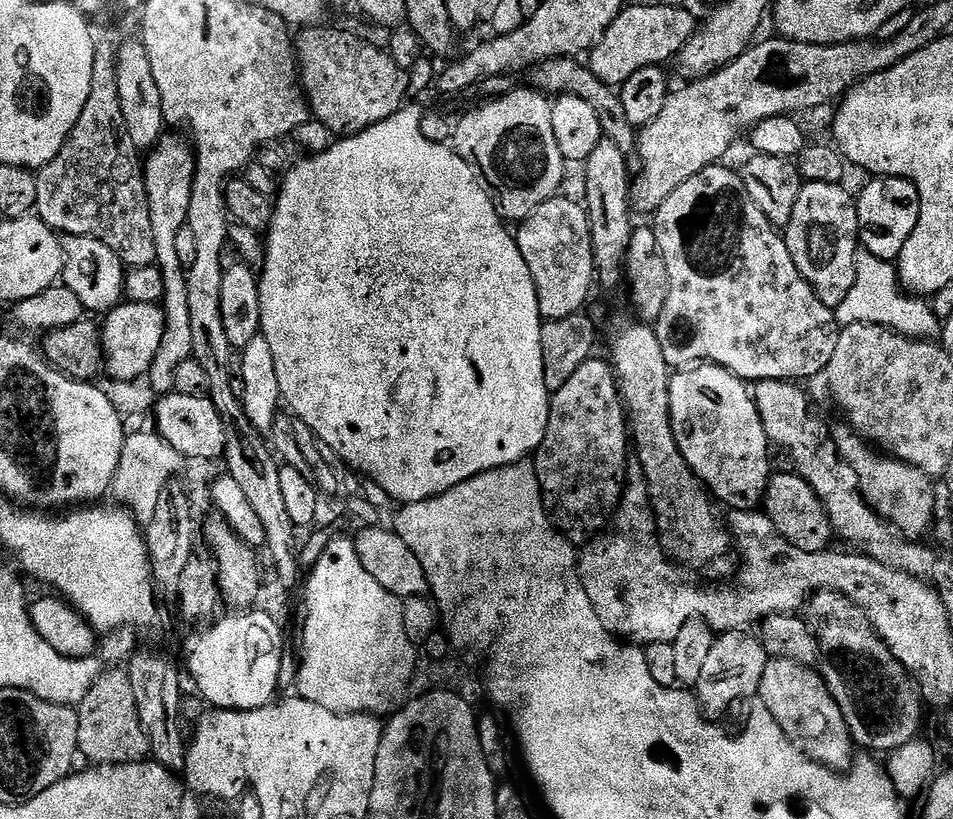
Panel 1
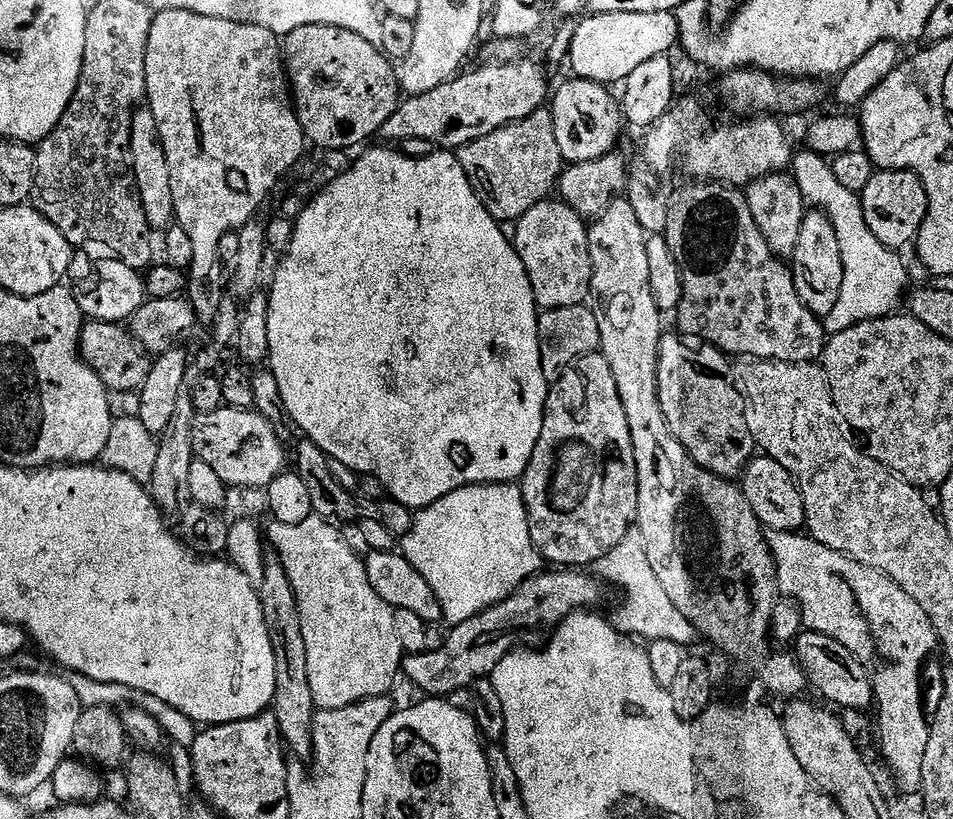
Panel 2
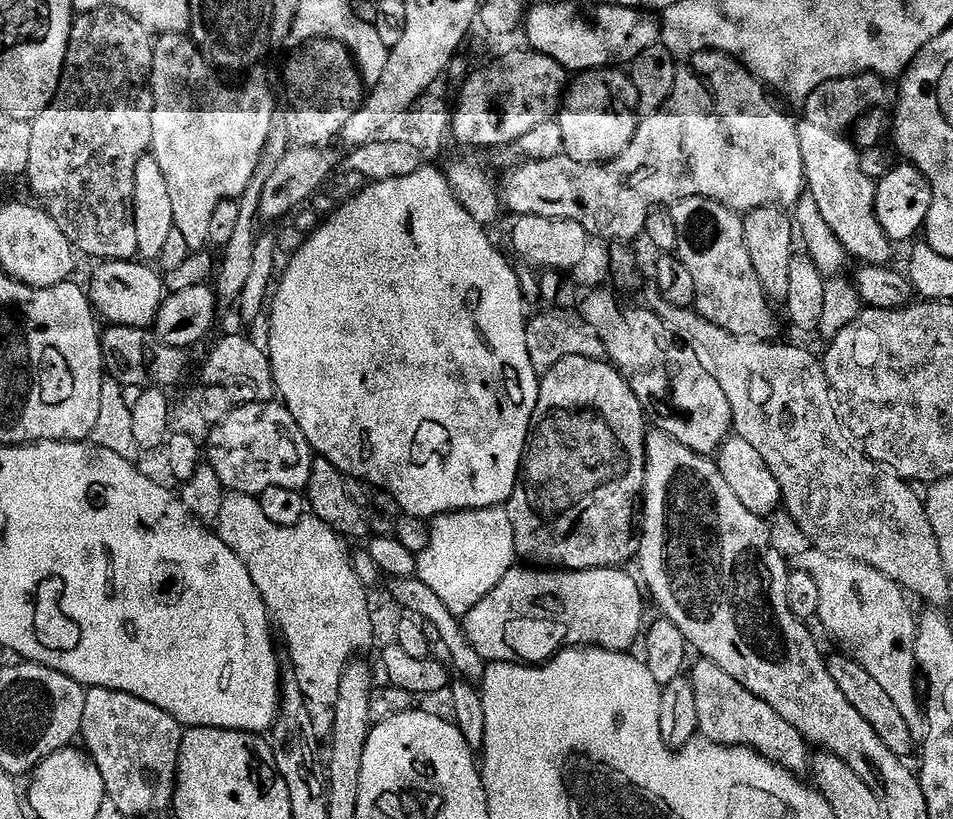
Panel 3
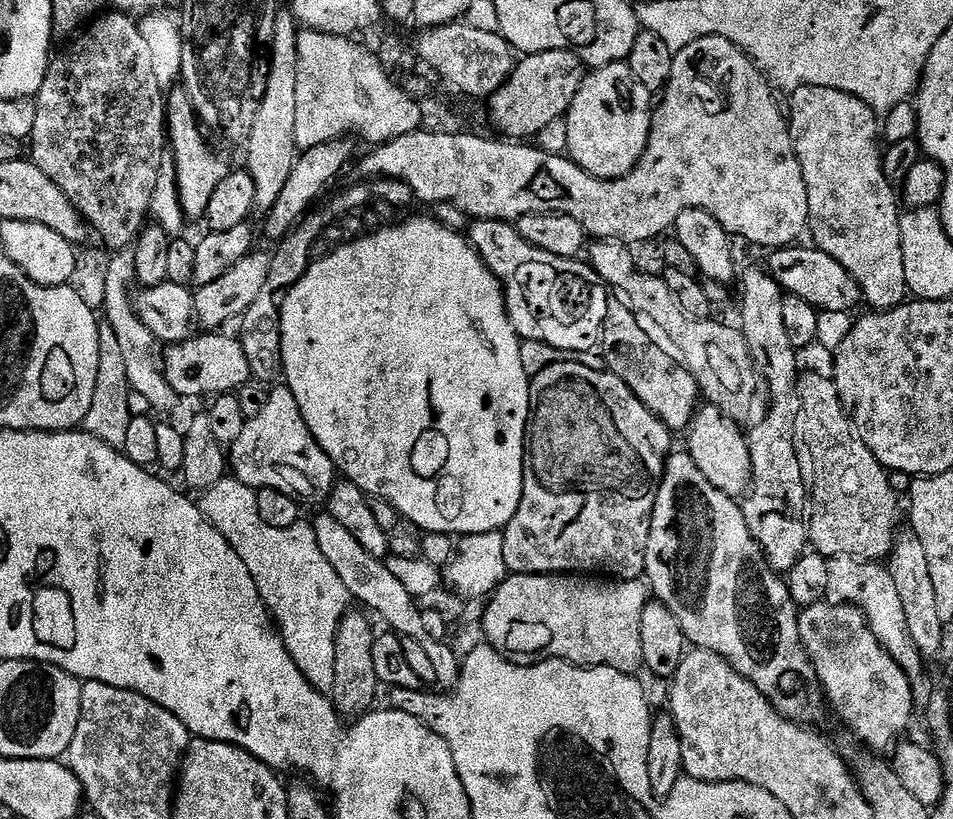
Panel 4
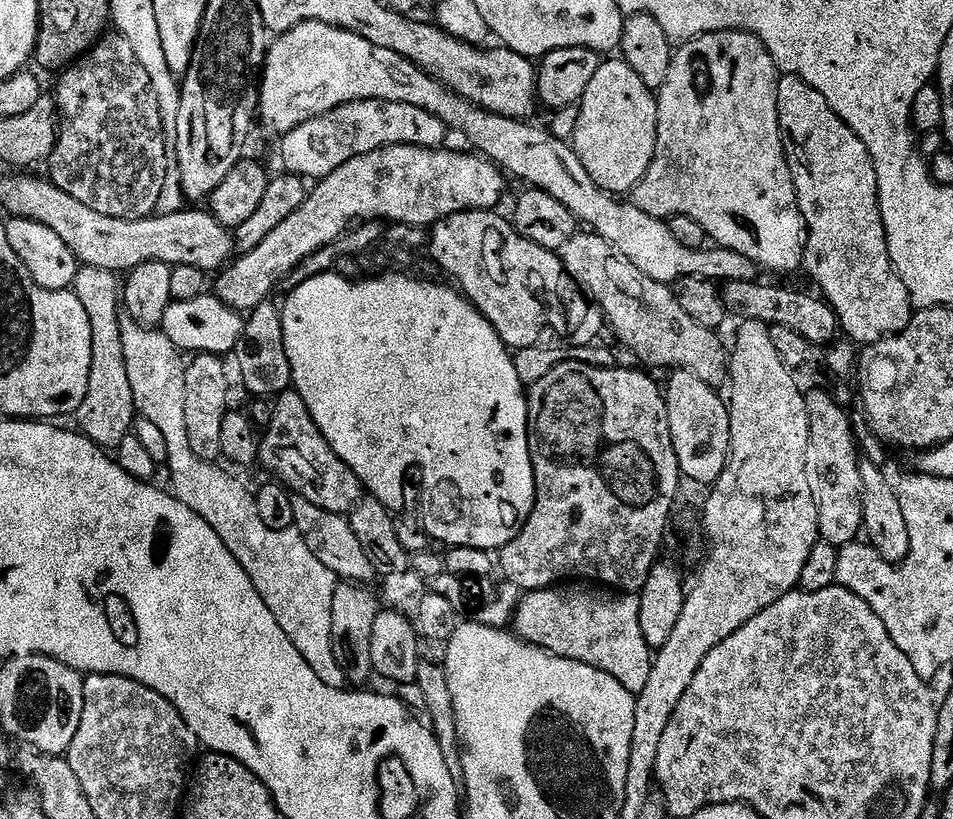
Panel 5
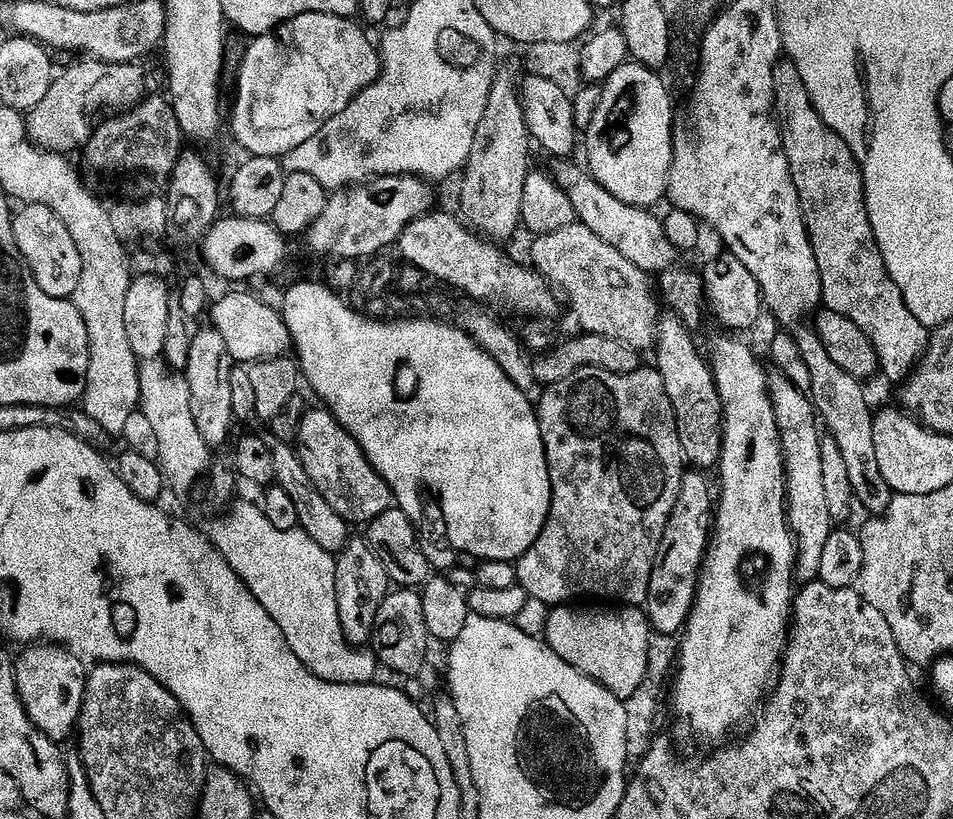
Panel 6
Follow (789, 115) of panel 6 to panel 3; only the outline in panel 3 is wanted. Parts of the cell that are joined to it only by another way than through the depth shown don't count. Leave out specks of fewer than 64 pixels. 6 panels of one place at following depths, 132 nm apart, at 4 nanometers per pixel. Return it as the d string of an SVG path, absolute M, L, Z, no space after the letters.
M865 72L863 76L847 76L844 80L826 82L814 90L807 100L803 101L804 117L798 120L798 142L802 146L802 162L804 163L804 179L807 189L824 216L830 230L838 238L849 257L857 258L868 266L884 266L889 263L894 243L879 224L875 210L877 181L871 180L864 173L864 164L860 161L861 149L857 148L850 133L856 126L856 120L869 112L871 108L881 107L884 100L885 77Z

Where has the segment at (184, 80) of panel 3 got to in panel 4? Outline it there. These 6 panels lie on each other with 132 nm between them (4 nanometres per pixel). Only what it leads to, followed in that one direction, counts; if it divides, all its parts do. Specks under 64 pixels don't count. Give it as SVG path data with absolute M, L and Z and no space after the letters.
M173 91L166 100L166 140L170 145L171 155L176 160L178 198L181 199L181 208L189 221L200 222L204 220L206 206L210 206L210 198L214 190L218 190L218 182L222 182L222 178L228 176L230 165L218 153L212 152L211 146L200 137L202 125L187 92L176 91Z

